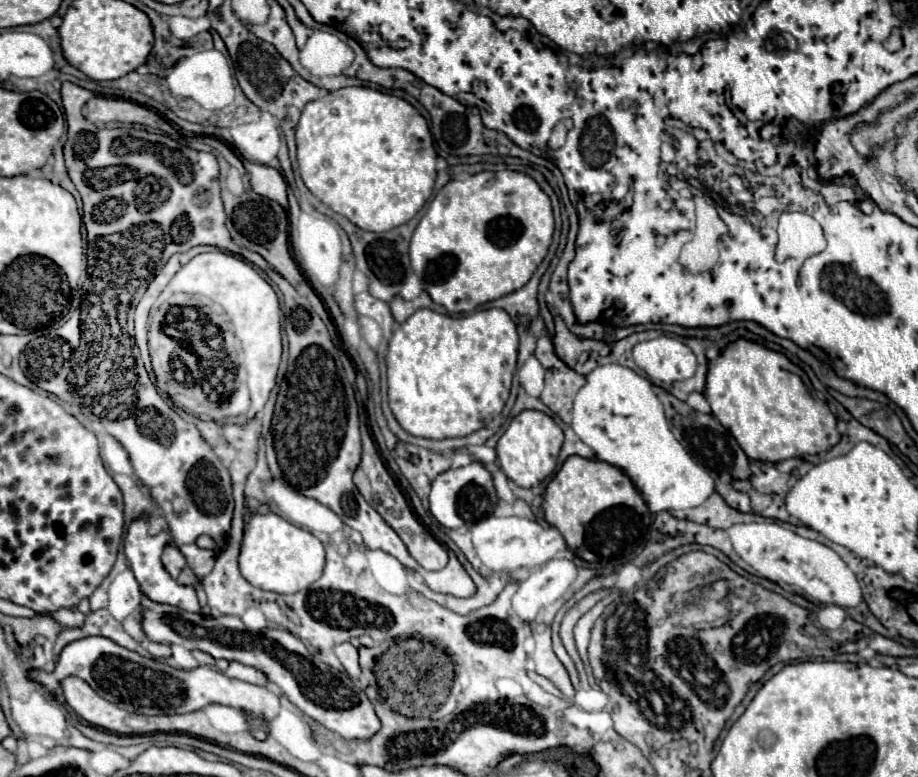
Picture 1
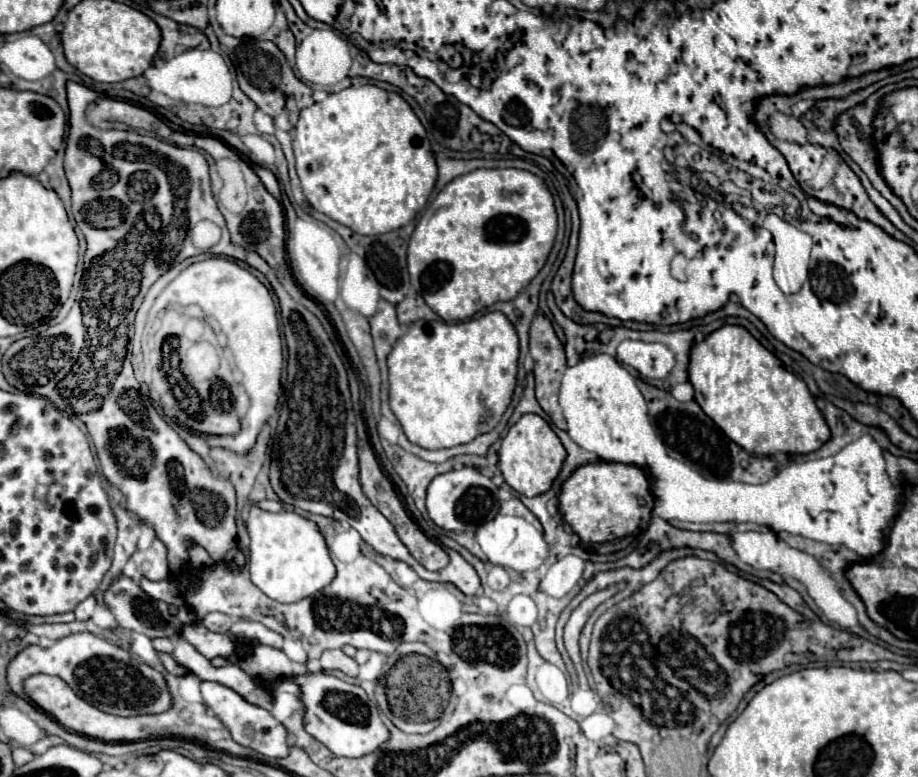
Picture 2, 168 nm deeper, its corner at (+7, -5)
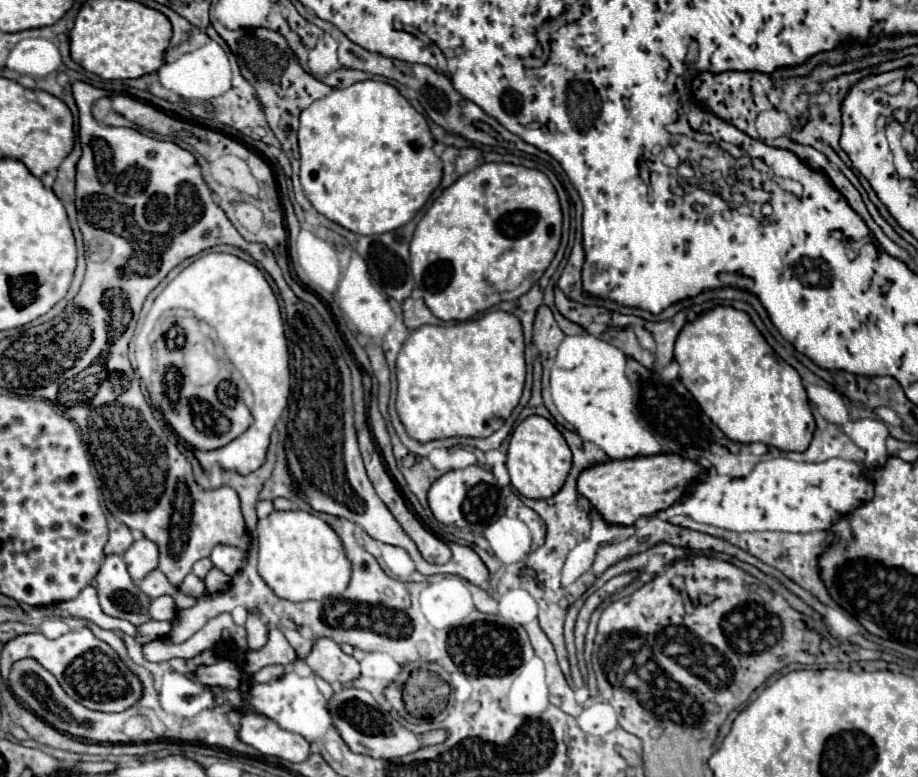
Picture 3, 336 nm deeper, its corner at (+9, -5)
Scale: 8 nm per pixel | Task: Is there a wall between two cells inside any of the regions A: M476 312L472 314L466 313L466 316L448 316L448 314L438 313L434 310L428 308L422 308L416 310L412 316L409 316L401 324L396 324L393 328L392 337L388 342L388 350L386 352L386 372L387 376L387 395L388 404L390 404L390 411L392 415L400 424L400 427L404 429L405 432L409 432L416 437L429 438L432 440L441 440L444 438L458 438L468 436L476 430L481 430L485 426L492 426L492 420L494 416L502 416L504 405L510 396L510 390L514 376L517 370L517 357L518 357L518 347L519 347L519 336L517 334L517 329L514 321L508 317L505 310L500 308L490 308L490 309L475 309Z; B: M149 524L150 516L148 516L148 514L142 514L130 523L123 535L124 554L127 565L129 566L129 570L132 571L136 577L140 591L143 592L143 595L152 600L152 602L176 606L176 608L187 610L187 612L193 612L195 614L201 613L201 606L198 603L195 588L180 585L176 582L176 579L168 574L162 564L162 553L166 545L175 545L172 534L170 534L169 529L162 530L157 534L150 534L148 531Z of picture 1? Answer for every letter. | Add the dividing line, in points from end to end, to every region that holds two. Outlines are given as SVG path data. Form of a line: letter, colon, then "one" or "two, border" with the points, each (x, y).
A: one
B: one

